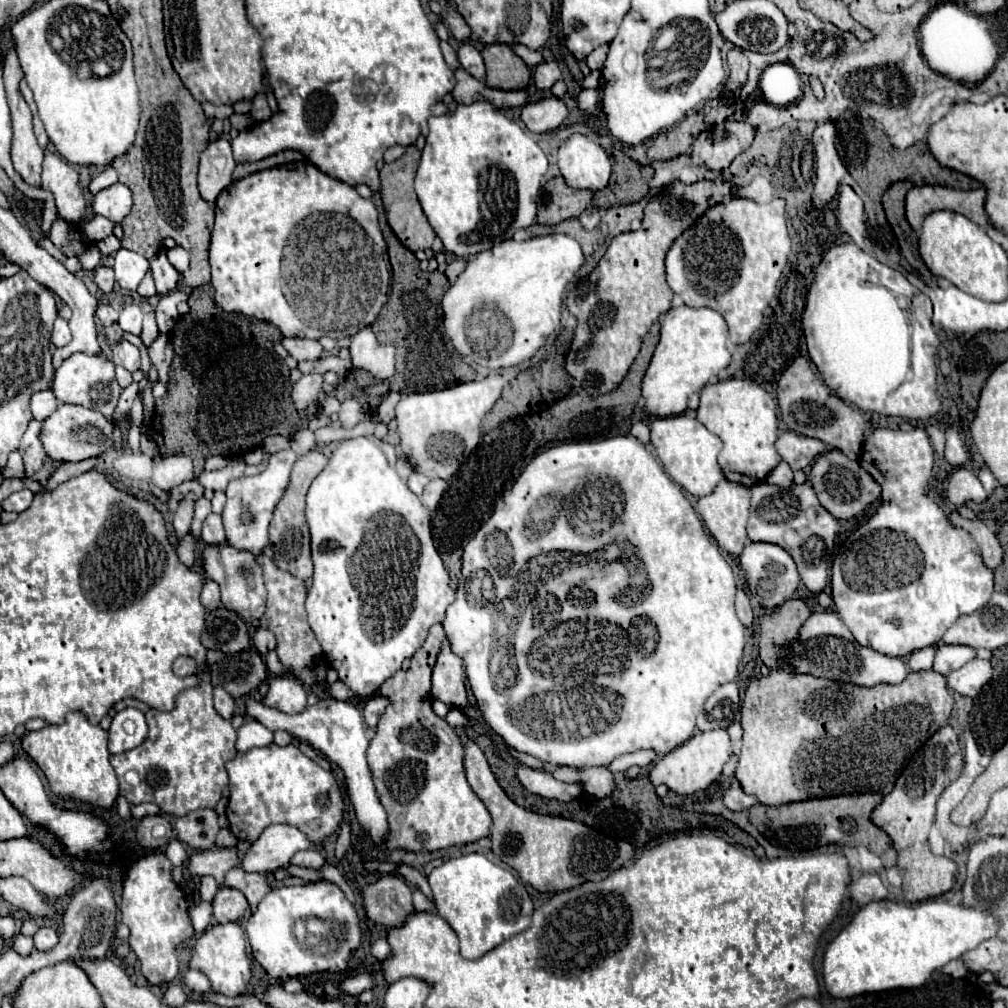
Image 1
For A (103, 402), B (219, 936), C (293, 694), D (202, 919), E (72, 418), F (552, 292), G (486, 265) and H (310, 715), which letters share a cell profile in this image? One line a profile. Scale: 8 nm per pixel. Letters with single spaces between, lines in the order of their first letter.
A
B
C
D
E
F G
H

